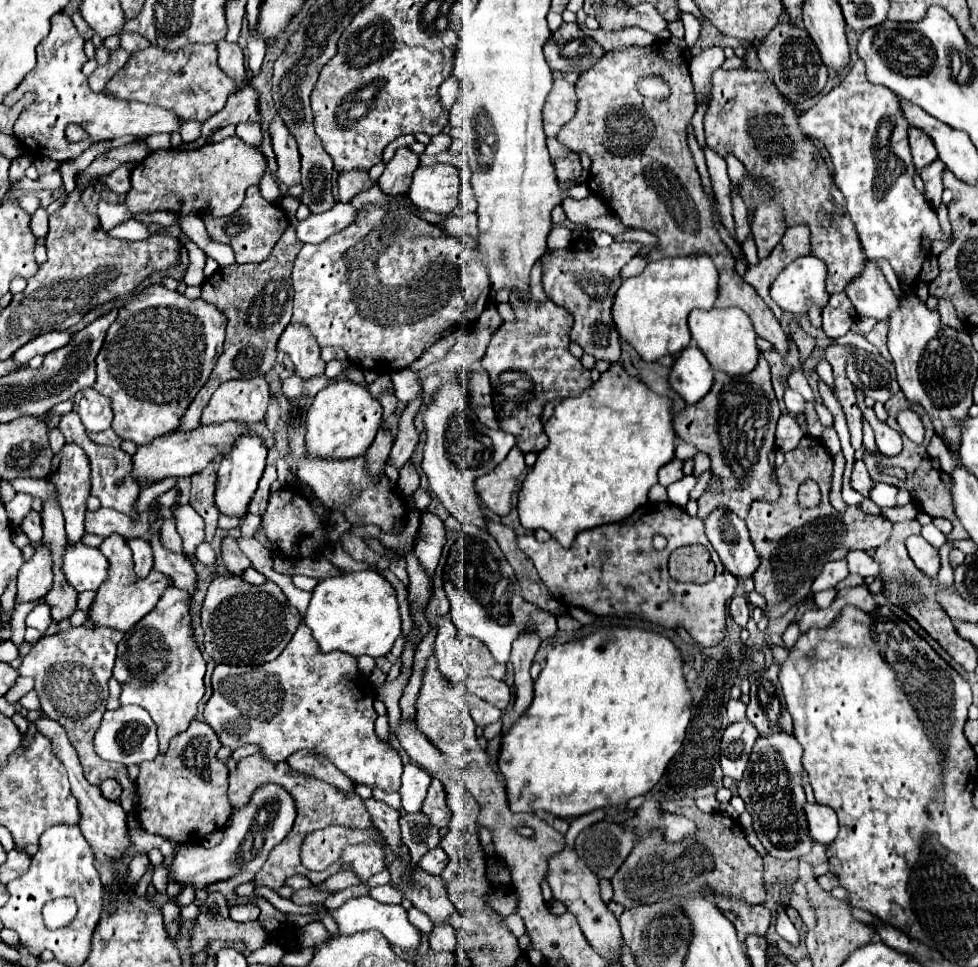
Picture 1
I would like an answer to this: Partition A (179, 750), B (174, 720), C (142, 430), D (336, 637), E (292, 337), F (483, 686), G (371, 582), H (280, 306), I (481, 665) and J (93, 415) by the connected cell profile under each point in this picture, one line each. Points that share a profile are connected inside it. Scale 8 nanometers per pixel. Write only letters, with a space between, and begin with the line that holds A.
A
B
C
D G
E
F
H
I
J

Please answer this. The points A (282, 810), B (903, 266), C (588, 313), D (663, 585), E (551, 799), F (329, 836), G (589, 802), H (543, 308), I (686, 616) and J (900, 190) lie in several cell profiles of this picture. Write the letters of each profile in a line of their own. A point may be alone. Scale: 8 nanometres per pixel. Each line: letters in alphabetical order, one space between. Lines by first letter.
A
B J
C
D I
E G
F
H

